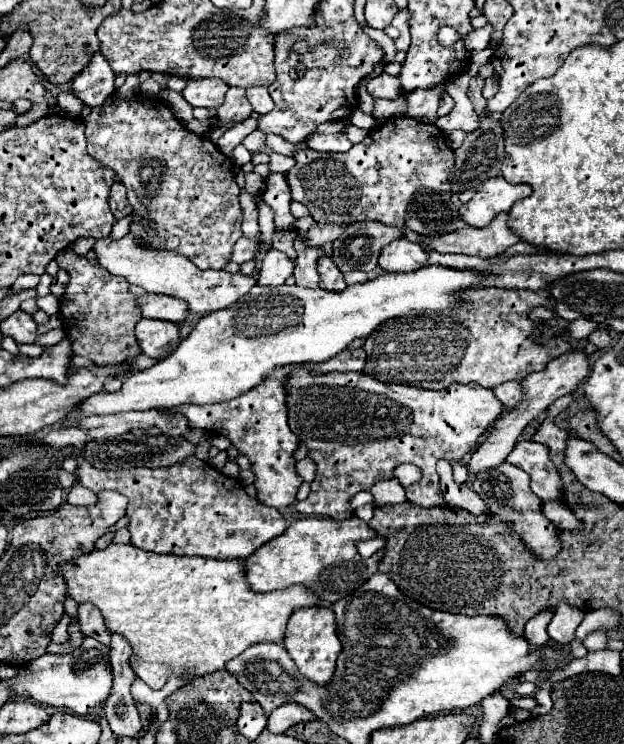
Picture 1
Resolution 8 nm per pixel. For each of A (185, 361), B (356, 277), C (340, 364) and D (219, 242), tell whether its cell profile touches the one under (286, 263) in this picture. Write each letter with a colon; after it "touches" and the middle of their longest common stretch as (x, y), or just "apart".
A: touches (268, 286)
B: apart
C: apart
D: apart

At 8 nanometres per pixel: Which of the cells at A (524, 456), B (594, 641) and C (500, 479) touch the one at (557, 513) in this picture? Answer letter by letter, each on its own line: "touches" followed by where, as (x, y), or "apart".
A: touches (550, 500)
B: apart
C: touches (547, 517)

